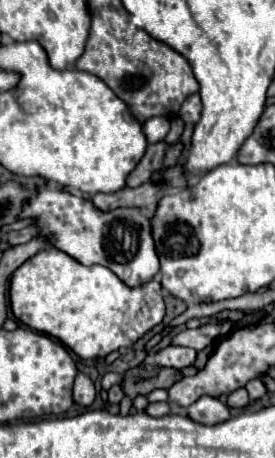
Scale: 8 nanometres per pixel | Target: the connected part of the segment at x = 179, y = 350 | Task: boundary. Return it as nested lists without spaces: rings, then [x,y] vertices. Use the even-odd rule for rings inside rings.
[[[165,346],[157,352],[147,352],[143,364],[145,366],[167,366],[167,368],[175,368],[175,370],[181,370],[181,368],[187,368],[195,362],[195,356],[197,352],[193,348],[185,348],[185,346]]]

